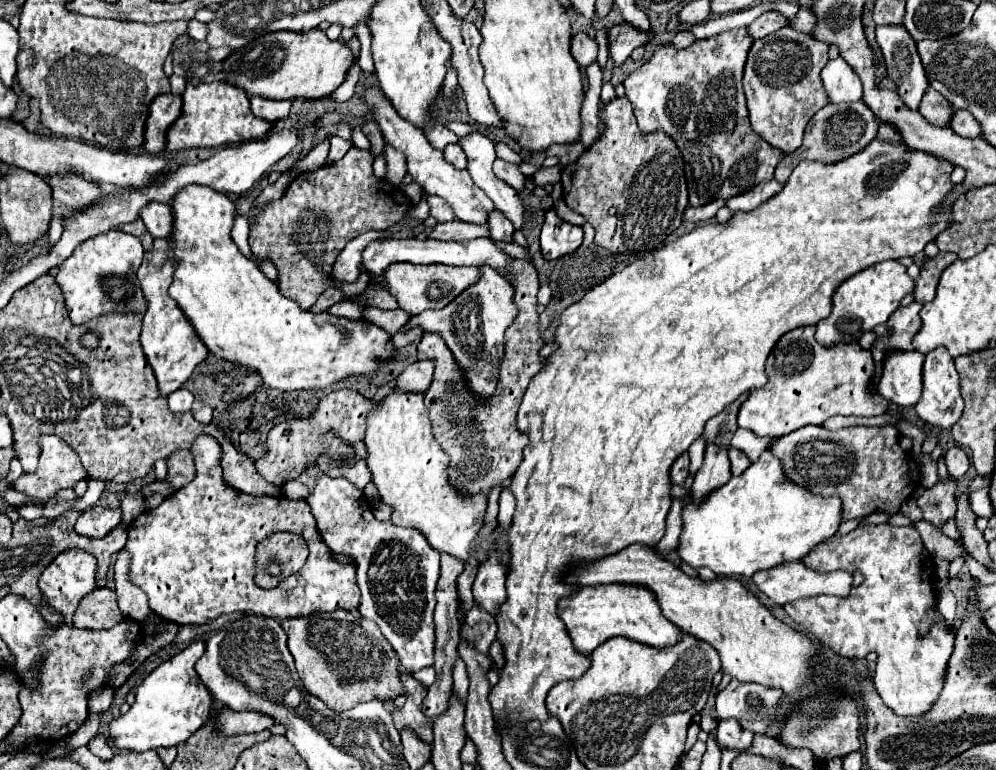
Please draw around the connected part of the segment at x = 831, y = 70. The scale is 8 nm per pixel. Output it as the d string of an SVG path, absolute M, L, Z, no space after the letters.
M842 58L830 60L820 76L830 102L858 102L862 98L862 82Z

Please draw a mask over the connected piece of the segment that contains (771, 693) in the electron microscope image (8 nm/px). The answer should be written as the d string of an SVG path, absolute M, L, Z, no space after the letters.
M730 680L730 684L716 698L716 712L720 718L736 718L742 728L754 734L764 734L778 708L784 692L766 688L762 684L744 684Z

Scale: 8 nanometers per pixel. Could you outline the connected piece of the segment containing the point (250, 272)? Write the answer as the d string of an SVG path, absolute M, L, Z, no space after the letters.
M192 184L180 188L172 196L170 208L174 212L174 224L172 236L168 240L174 242L174 260L178 262L178 266L168 294L176 300L176 304L180 306L180 310L184 312L208 352L216 354L218 358L256 368L264 380L264 386L288 392L324 388L352 374L374 374L378 366L394 354L396 348L390 336L376 324L368 324L366 320L350 322L346 318L336 318L328 312L312 314L308 310L302 310L294 300L284 298L278 292L276 284L260 272L256 262L248 260L234 244L230 230L236 216L236 208L222 192Z

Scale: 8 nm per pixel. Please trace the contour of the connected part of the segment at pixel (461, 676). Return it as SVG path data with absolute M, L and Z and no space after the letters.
M458 658L453 667L453 680L455 685L455 693L462 704L466 704L468 695L469 678L466 666L461 658Z

